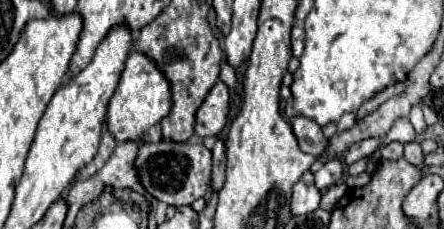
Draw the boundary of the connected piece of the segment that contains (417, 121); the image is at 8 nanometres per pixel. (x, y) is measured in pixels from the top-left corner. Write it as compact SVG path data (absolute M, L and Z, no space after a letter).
M414 105L414 107L412 107L408 119L410 119L410 123L414 125L416 133L422 133L422 131L426 129L426 123L424 123L424 117L422 117L422 109L420 109L420 105Z

